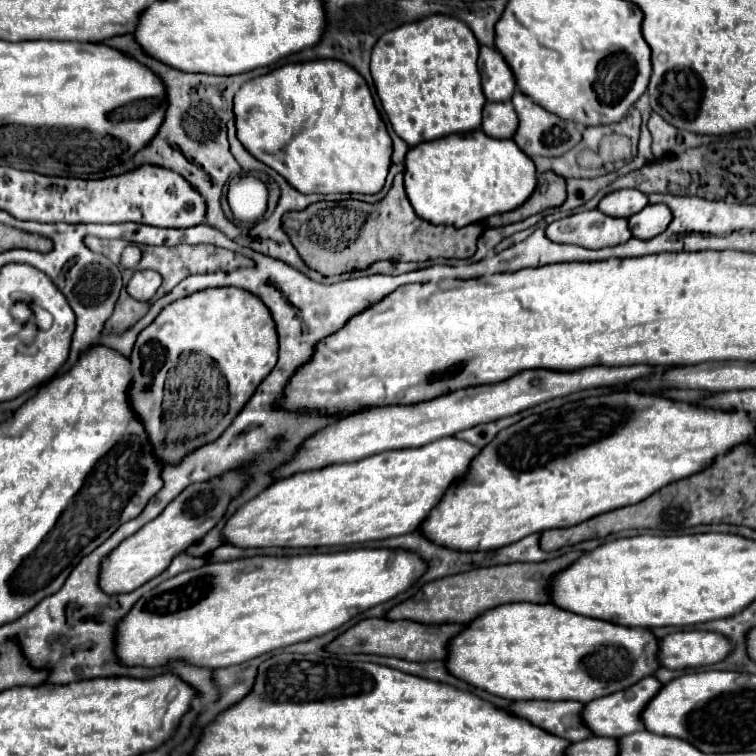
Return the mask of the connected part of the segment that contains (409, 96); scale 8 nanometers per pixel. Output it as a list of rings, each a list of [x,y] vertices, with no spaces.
[[[432,14],[380,36],[372,48],[372,78],[396,134],[416,146],[452,132],[476,130],[486,104],[478,72],[478,40],[458,18]]]

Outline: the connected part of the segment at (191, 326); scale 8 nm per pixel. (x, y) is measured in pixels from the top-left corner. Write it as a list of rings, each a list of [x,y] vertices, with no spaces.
[[[234,286],[206,288],[168,304],[158,314],[158,318],[138,334],[138,340],[130,354],[134,376],[130,386],[130,402],[134,412],[146,426],[150,440],[160,442],[162,430],[160,416],[164,390],[164,436],[168,436],[168,444],[176,444],[178,436],[182,434],[182,424],[186,422],[194,422],[196,428],[200,426],[204,430],[206,426],[212,428],[228,414],[228,404],[232,404],[232,416],[236,416],[240,408],[250,400],[256,386],[266,378],[266,374],[272,372],[276,360],[278,360],[278,334],[268,306],[258,296],[248,294],[242,288]]]

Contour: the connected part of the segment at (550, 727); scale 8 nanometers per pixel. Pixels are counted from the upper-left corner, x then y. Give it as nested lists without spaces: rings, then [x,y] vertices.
[[[530,700],[530,702],[512,702],[506,710],[518,718],[528,720],[538,728],[544,728],[554,736],[560,736],[568,742],[580,742],[592,736],[588,728],[582,724],[580,718],[582,708],[584,704],[580,702]]]

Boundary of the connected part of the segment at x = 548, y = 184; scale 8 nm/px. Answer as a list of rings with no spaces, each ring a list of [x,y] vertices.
[[[542,172],[538,176],[538,186],[536,186],[534,194],[522,206],[510,210],[510,212],[504,212],[504,214],[490,216],[486,220],[486,226],[506,226],[506,224],[520,222],[546,208],[562,206],[564,200],[566,200],[566,180],[562,176],[558,176],[556,172]]]

